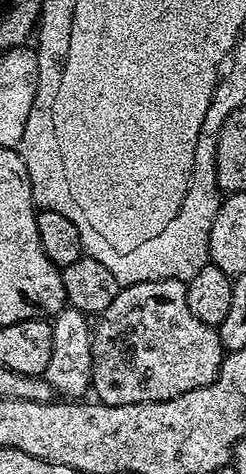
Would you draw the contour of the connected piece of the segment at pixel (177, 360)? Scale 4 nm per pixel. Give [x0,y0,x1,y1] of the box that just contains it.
[91,279,226,405]

